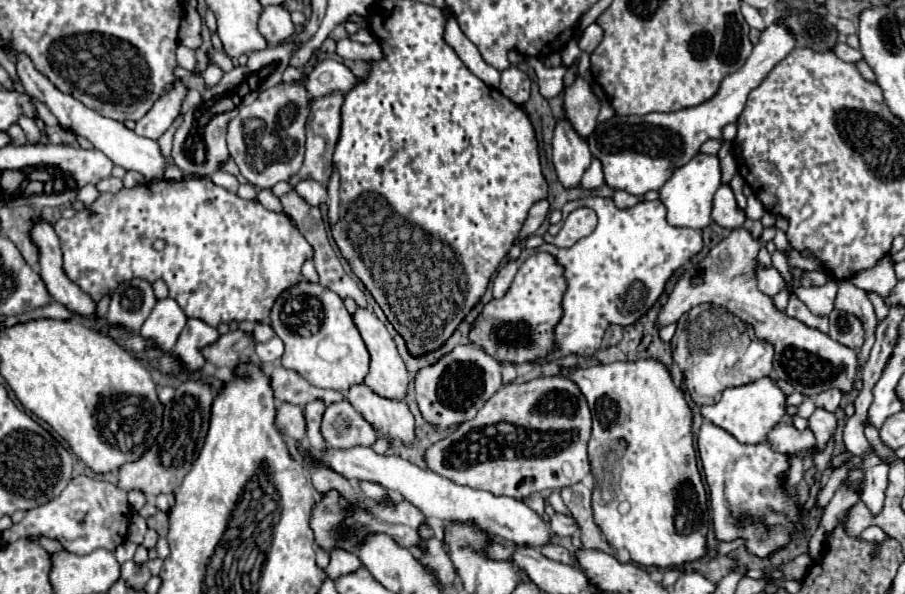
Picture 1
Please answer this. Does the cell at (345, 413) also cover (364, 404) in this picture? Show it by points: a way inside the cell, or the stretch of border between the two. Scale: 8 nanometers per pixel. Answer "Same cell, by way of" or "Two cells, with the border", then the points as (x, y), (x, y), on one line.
Two cells, with the border (346, 398), (352, 404), (352, 407), (374, 427), (379, 438)

